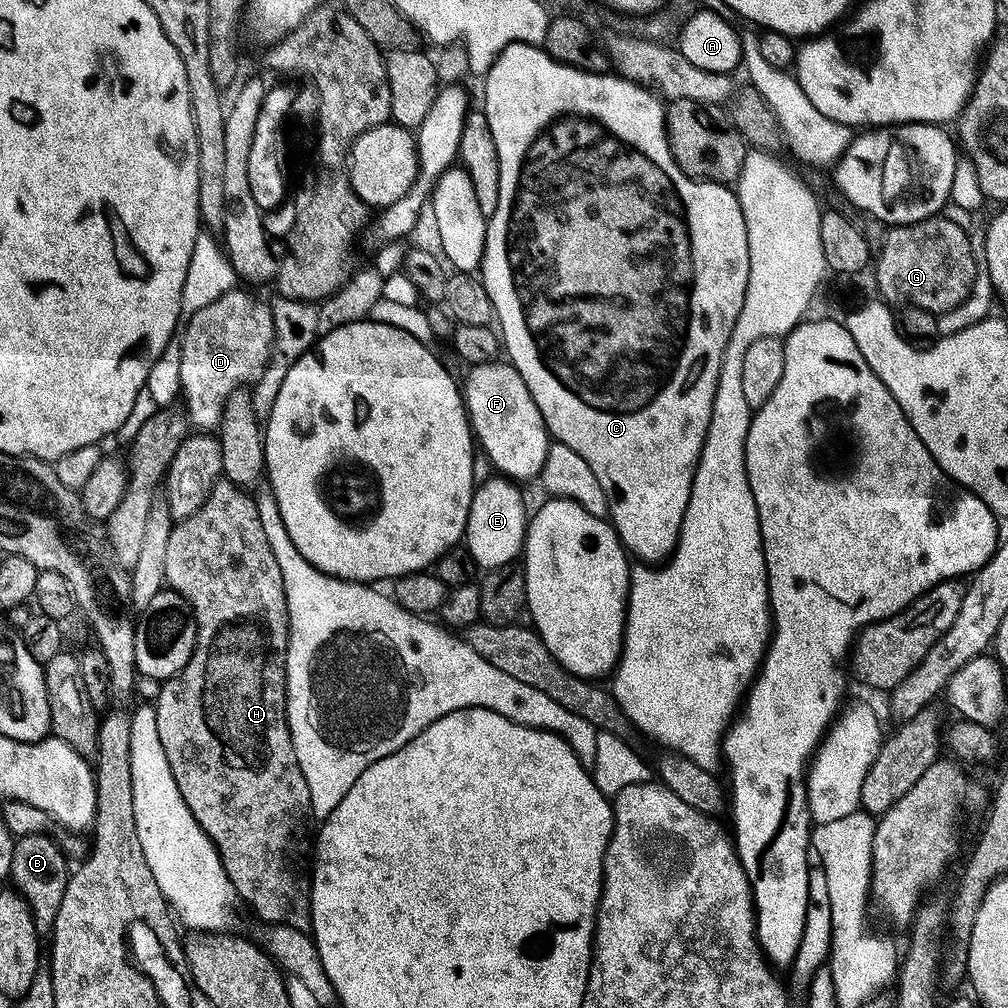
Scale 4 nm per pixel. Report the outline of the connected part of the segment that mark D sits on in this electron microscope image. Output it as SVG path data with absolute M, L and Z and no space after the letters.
M235 288L198 310L182 331L182 408L193 429L211 433L219 427L224 408L239 387L256 383L268 366L274 343L272 309L242 288Z

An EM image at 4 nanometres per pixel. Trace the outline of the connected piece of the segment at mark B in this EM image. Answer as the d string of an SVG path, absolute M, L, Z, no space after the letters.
M30 833L28 836L15 837L12 848L12 880L20 897L30 906L36 931L48 934L52 931L58 906L62 906L62 894L68 885L69 857L59 843L51 840L51 835Z

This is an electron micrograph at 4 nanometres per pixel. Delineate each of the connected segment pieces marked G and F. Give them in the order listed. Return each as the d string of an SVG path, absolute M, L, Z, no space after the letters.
M937 214L931 216L926 220L918 221L916 224L897 224L889 227L884 233L884 245L879 248L874 256L874 268L876 264L876 288L881 297L889 305L892 306L905 306L920 307L922 310L930 311L935 314L941 314L946 311L954 310L971 292L971 287L974 286L975 276L978 273L978 266L976 266L976 260L978 264L978 252L972 249L972 240L964 233L964 228L960 224L955 224L952 220L947 220L944 214Z
M510 362L474 364L467 369L468 377L462 380L464 406L468 410L468 423L472 425L472 434L479 451L488 457L491 467L497 473L516 482L535 481L546 462L550 437L548 427L544 425L542 414L526 386L522 374Z

